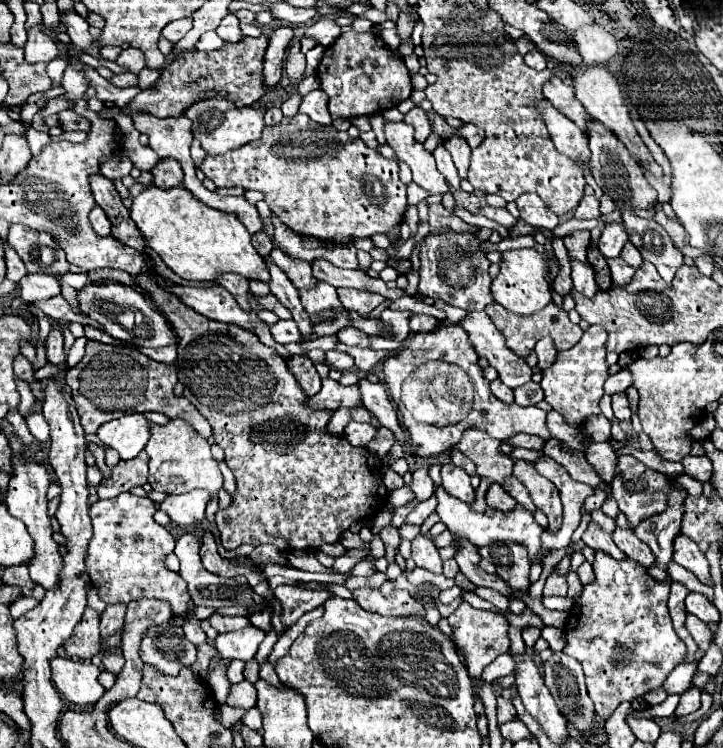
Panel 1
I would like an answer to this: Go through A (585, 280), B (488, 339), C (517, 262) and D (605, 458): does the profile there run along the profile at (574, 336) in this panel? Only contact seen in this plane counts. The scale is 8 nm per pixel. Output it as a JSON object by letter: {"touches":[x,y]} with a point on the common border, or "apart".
{"A":"apart","B":{"touches":[503,336]},"C":{"touches":[520,315]},"D":"apart"}

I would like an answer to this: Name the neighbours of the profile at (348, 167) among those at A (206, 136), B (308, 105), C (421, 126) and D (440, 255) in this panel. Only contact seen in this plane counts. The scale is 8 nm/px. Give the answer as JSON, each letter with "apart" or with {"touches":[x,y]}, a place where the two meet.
{"A":{"touches":[237,147]},"B":{"touches":[314,120]},"C":"apart","D":"apart"}

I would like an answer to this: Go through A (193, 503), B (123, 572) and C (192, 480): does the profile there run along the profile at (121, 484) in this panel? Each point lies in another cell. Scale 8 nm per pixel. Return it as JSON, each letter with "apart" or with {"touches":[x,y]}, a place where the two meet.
{"A":"apart","B":{"touches":[114,497]},"C":{"touches":[148,464]}}

